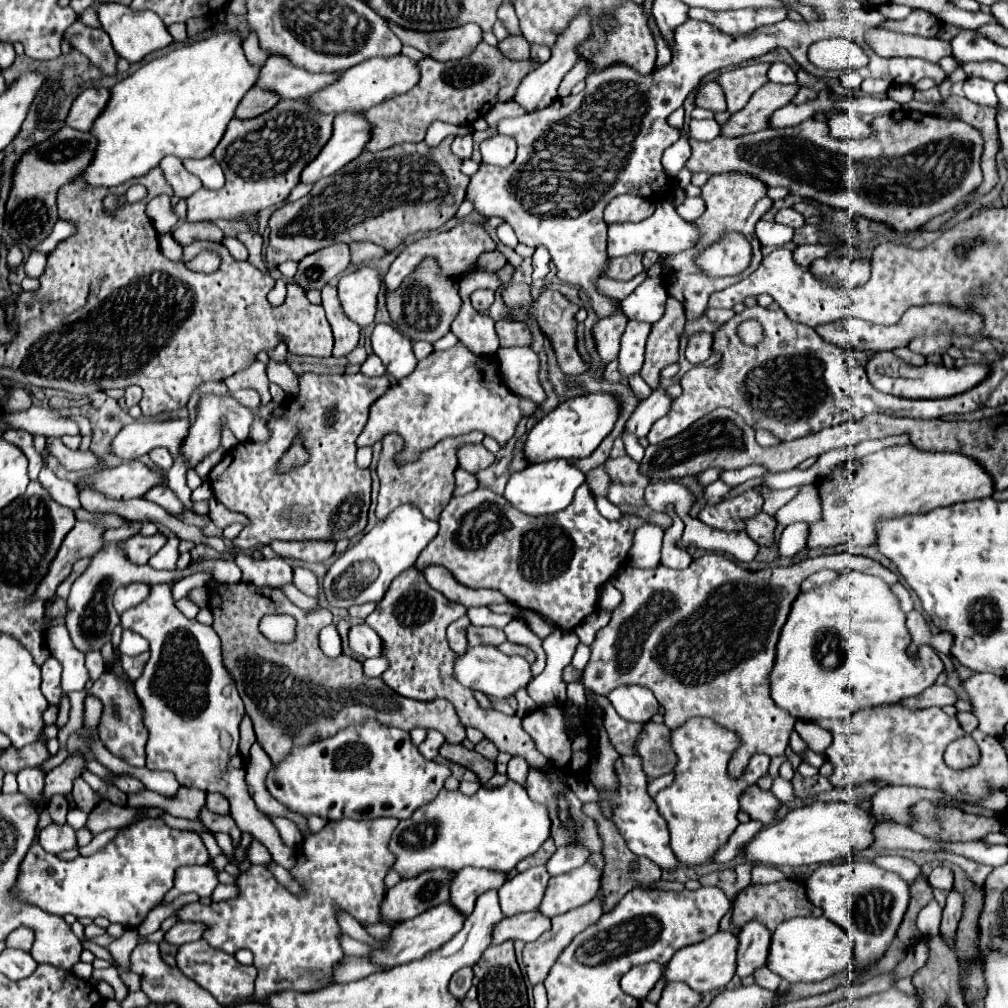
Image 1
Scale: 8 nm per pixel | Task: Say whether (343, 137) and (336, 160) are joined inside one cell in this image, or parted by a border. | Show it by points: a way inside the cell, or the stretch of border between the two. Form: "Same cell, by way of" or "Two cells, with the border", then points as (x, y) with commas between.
Same cell, by way of (338, 141)

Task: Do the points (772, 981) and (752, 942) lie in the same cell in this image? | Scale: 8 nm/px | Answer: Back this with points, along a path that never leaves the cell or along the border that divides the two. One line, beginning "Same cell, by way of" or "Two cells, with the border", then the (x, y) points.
Two cells, with the border (753, 976), (753, 973), (756, 971), (756, 968), (766, 965)

